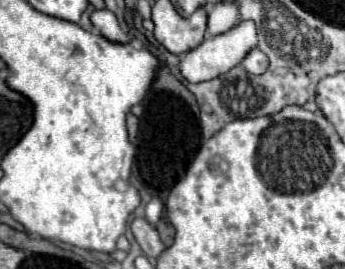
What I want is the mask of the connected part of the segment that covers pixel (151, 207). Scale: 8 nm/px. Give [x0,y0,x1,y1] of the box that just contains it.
[146,197,164,225]

